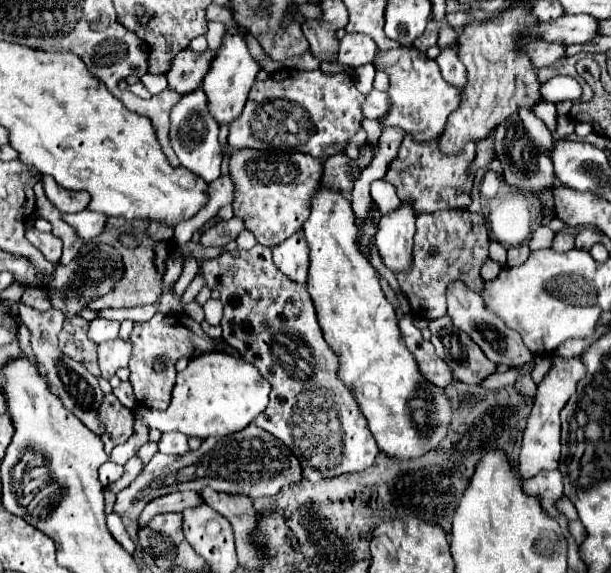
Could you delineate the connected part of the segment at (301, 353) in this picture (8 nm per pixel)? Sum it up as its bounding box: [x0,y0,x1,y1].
[201,244,379,482]

